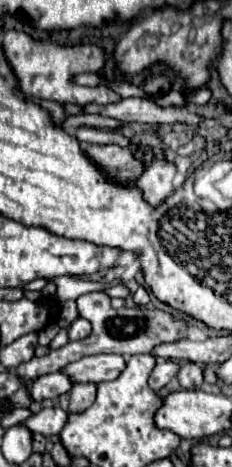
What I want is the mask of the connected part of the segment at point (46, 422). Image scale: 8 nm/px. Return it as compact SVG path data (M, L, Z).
M54 407L54 409L42 409L38 415L26 419L22 425L32 431L32 433L42 433L42 435L58 435L60 429L64 427L66 423L66 417L68 413Z

